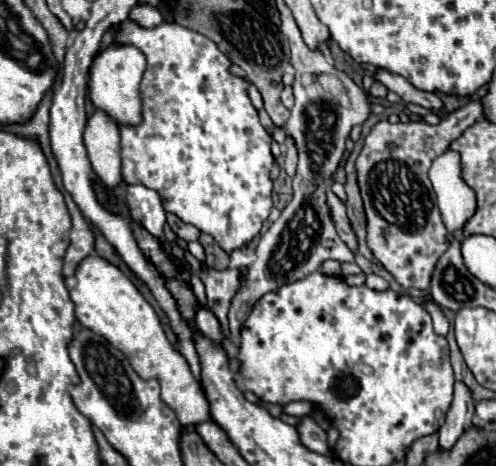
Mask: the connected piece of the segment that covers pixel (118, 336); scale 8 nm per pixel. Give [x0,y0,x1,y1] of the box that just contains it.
[70,252,210,436]

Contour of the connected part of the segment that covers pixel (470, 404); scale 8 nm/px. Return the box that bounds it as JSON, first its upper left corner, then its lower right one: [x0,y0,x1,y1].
[440,382,474,450]

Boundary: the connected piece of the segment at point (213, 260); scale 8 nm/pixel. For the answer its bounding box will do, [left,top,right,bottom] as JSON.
[198,234,230,270]

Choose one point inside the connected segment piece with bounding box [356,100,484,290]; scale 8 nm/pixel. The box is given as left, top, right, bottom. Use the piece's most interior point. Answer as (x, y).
(405, 231)

